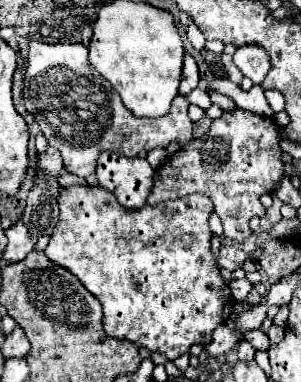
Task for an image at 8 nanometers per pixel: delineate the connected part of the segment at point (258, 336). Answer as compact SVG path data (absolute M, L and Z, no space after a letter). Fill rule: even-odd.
M262 329L248 331L248 335L244 335L244 339L246 339L248 343L252 343L252 347L256 347L256 349L262 349L262 351L266 351L266 349L270 347L268 335L266 335Z

